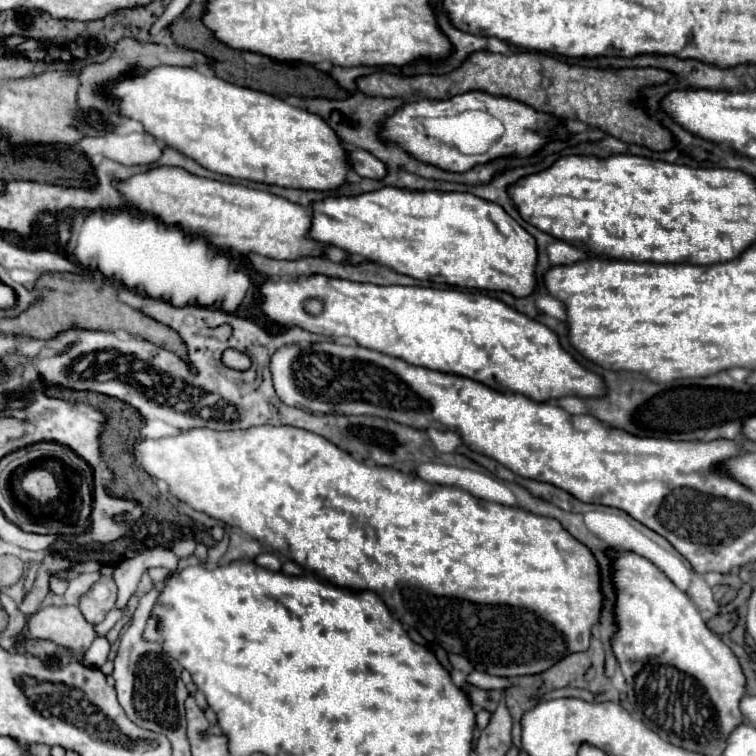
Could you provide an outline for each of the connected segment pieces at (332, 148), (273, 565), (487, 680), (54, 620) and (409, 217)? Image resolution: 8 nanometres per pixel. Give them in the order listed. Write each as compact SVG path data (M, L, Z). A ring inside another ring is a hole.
M158 66L148 72L122 78L118 84L110 86L110 94L118 100L120 112L126 118L142 122L154 138L166 140L168 146L184 152L188 158L196 160L204 168L226 174L230 178L276 184L282 188L330 192L340 188L346 182L348 172L352 172L352 164L340 136L328 126L324 118L308 110L294 108L288 102L270 94L228 82L218 77L208 66Z
M264 552L264 554L256 556L254 562L256 562L260 568L266 568L266 570L274 570L274 572L280 570L280 560L278 560L274 554L270 554L270 552Z
M474 670L470 676L468 676L468 682L478 686L478 688L484 688L484 690L506 690L510 688L510 680L508 678L502 678L502 676L492 676L488 672L478 672Z
M76 606L44 608L30 616L30 636L50 640L64 648L70 648L76 654L82 654L98 638L94 626L86 622L82 612Z
M382 188L360 196L326 198L310 206L312 230L310 236L318 242L336 246L348 254L394 268L400 274L430 280L434 284L448 284L468 290L508 292L516 298L526 298L536 290L536 262L538 250L534 236L524 230L506 210L494 202L482 200L466 192L410 192L398 188Z

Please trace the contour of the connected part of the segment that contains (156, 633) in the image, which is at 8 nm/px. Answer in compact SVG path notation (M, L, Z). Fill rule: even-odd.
M148 618L148 624L146 624L146 630L144 630L144 638L146 640L160 640L160 624L158 624L158 618Z

